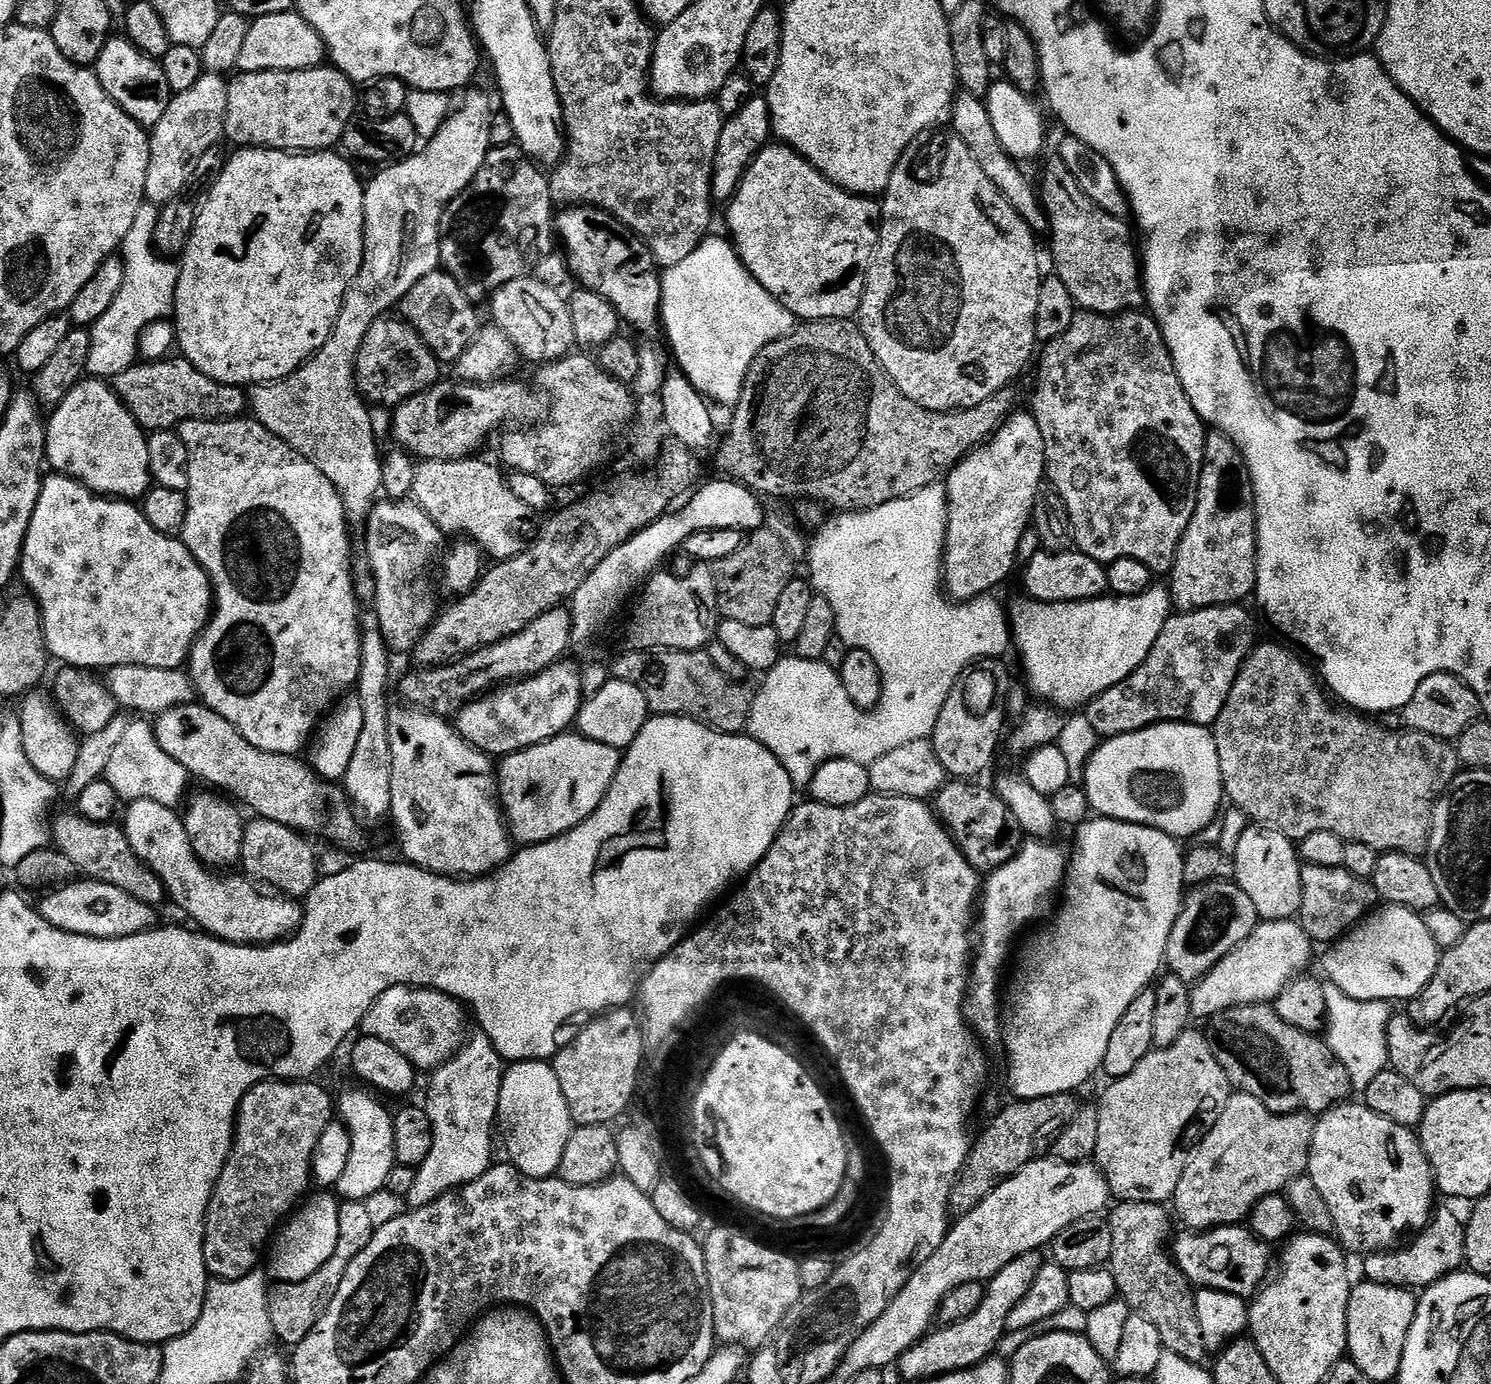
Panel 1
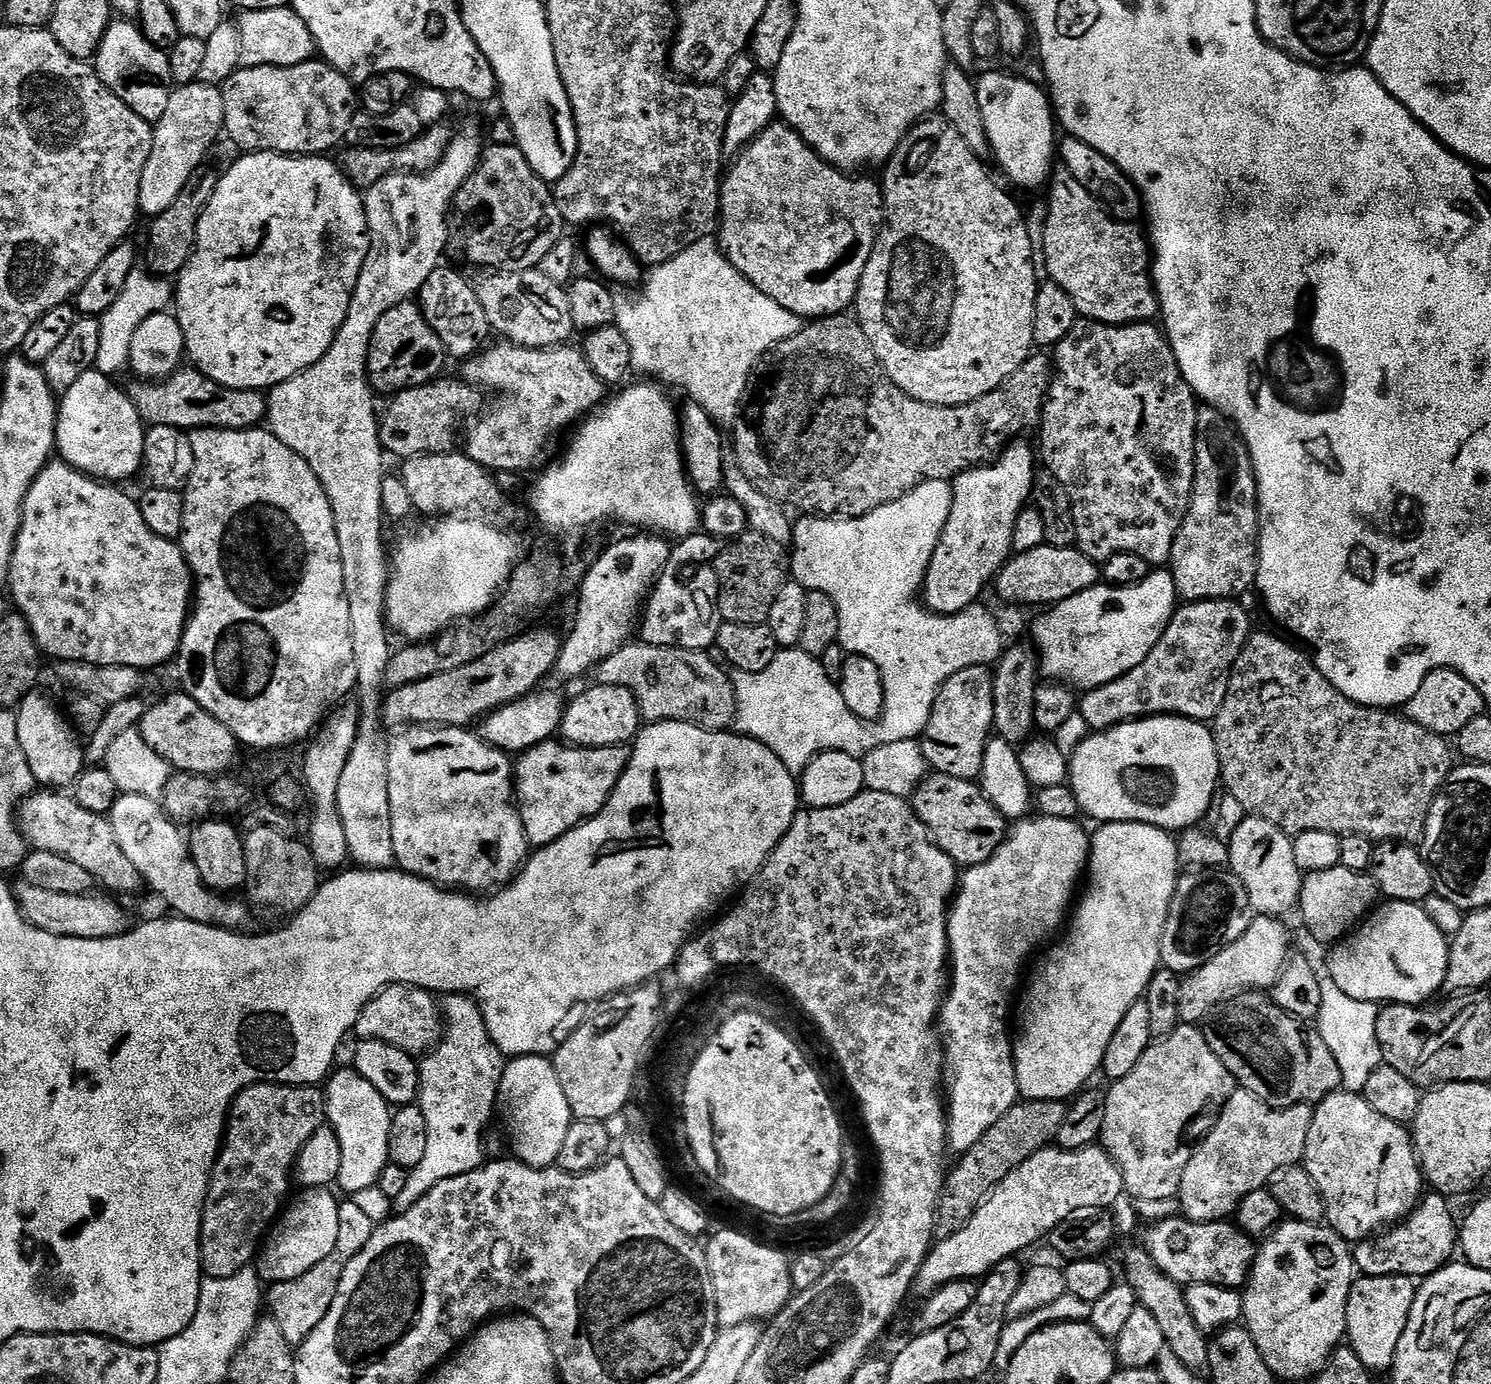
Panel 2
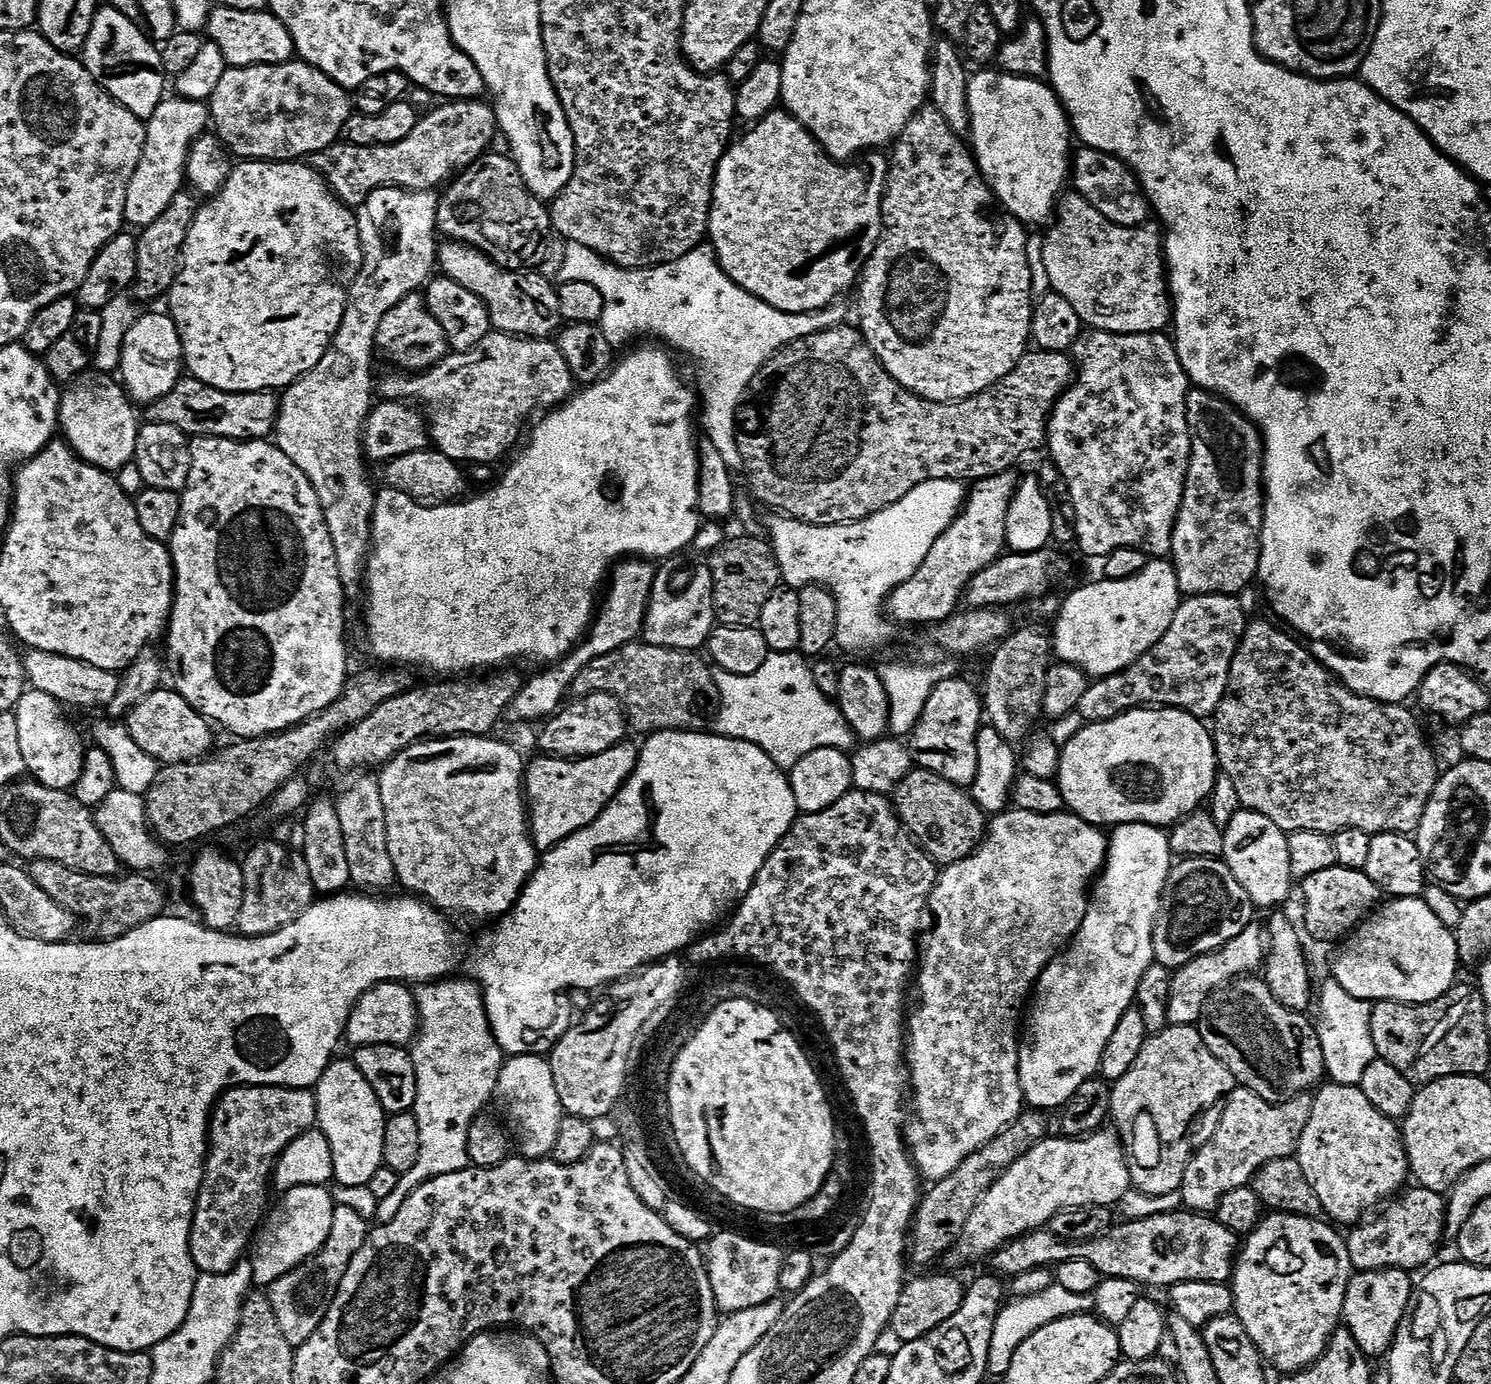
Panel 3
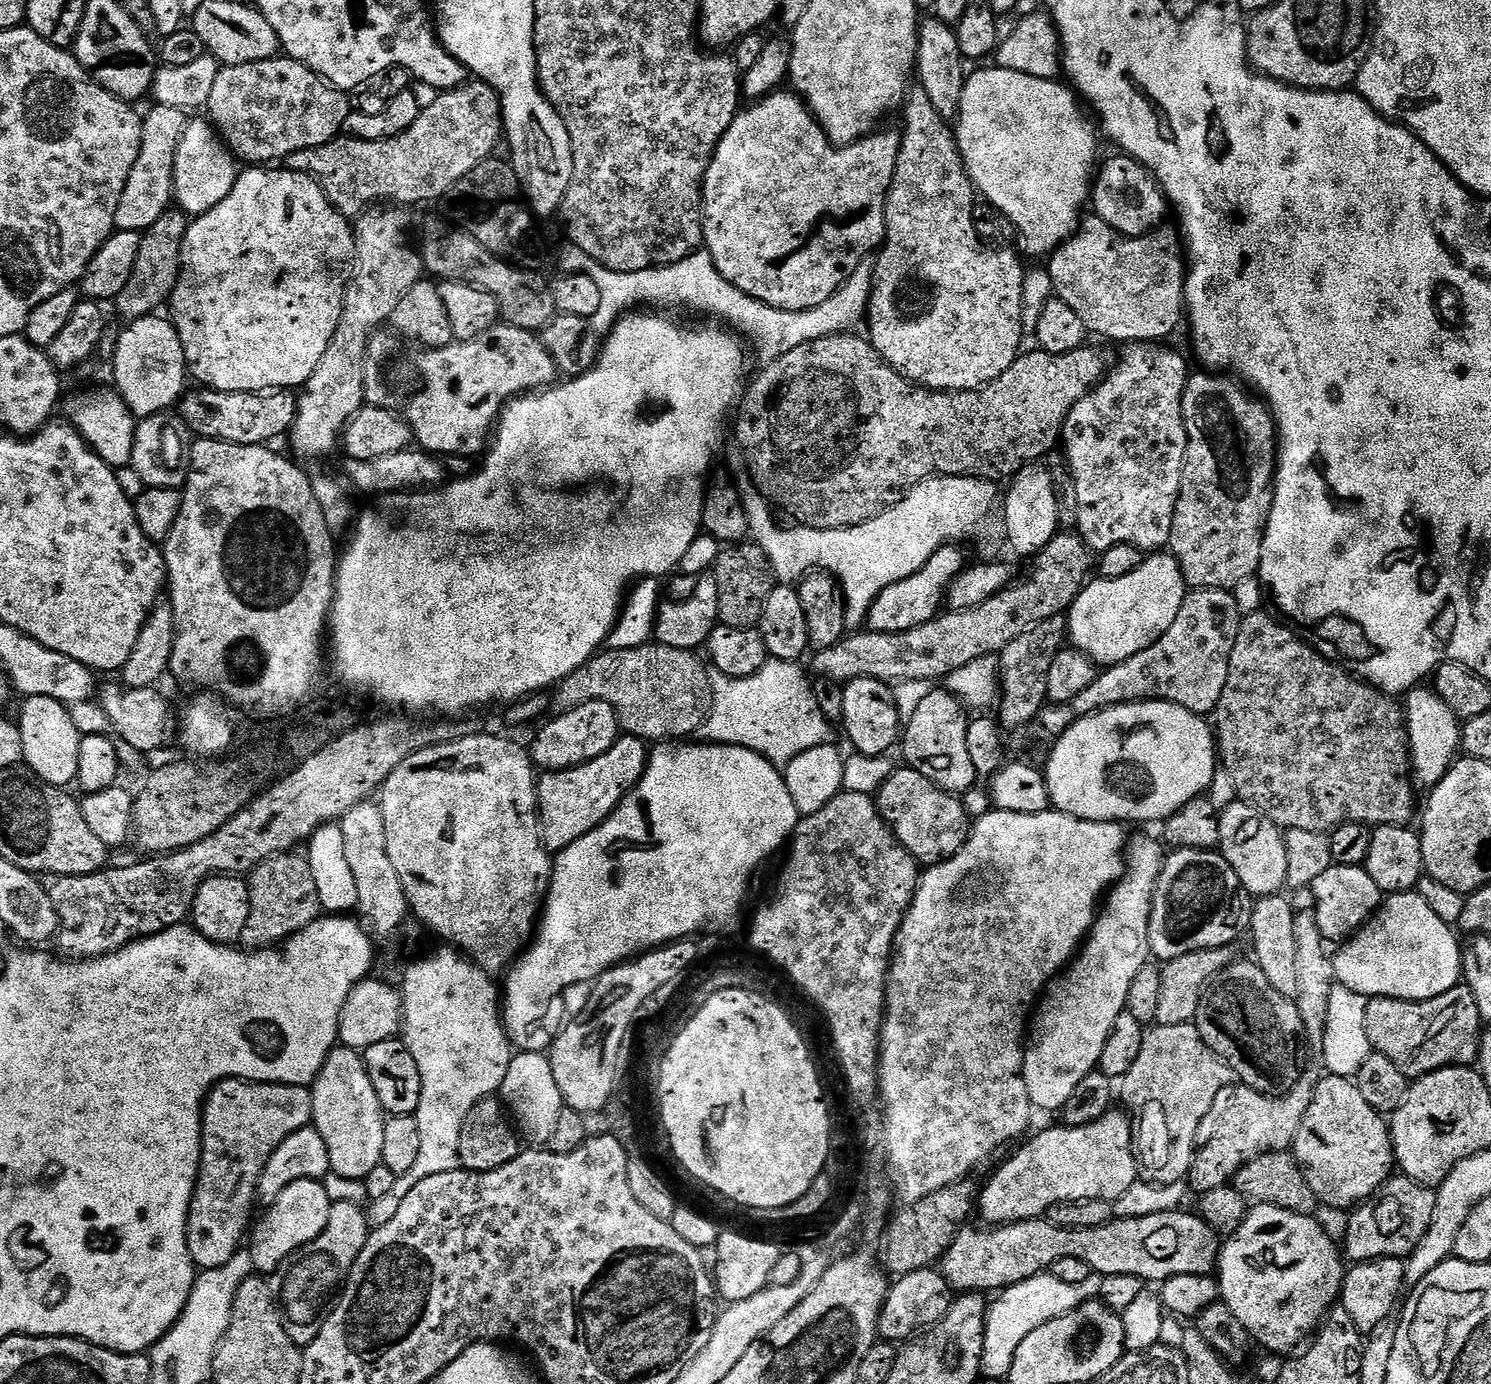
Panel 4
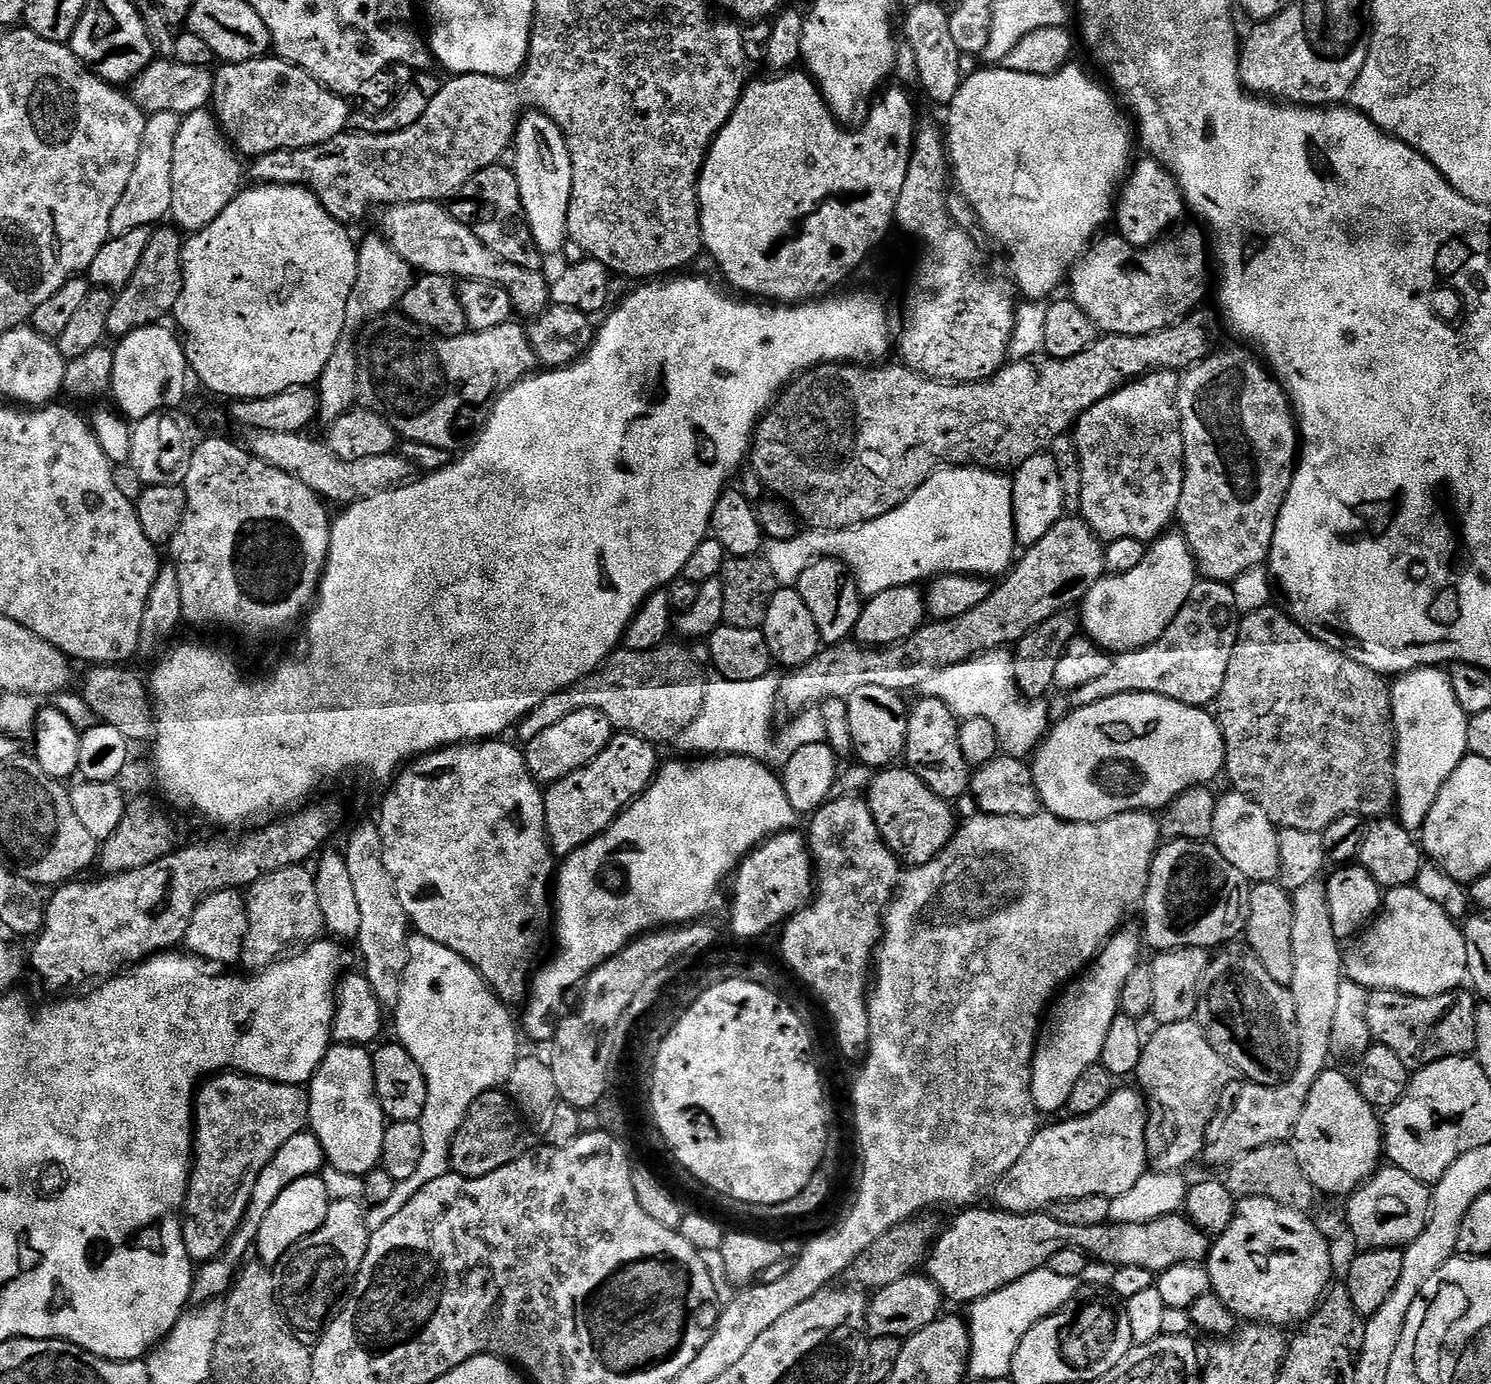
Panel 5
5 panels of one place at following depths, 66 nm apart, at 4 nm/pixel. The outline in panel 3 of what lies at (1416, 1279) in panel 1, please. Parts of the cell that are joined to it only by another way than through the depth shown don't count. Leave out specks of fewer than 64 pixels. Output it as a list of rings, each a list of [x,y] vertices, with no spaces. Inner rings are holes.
[[[1419,1186],[1409,1187],[1399,1198],[1387,1201],[1372,1218],[1369,1224],[1364,1222],[1353,1227],[1349,1231],[1352,1233],[1347,1233],[1346,1236],[1350,1262],[1356,1272],[1401,1268],[1412,1274],[1415,1273],[1415,1268],[1427,1269],[1433,1263],[1431,1260],[1435,1258],[1440,1243],[1446,1240],[1446,1200],[1441,1193],[1434,1190]]]

